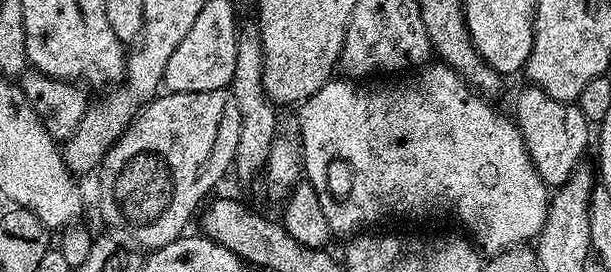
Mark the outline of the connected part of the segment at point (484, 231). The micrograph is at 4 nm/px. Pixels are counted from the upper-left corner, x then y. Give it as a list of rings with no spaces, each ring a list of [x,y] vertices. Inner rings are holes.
[[[444,63],[433,64],[426,64],[420,72],[410,72],[405,75],[410,75],[410,77],[405,77],[402,81],[395,82],[394,85],[381,85],[378,89],[368,89],[365,83],[358,83],[353,79],[340,79],[341,81],[331,79],[326,85],[319,87],[319,91],[315,91],[315,95],[300,102],[296,112],[298,111],[297,125],[301,128],[299,140],[303,158],[303,173],[307,178],[307,184],[315,187],[315,195],[319,195],[319,207],[323,207],[323,215],[327,215],[330,234],[356,234],[360,230],[357,229],[360,225],[373,227],[380,217],[389,217],[392,213],[397,217],[425,217],[428,213],[439,212],[440,209],[450,209],[465,224],[466,231],[470,233],[468,236],[471,238],[472,244],[482,254],[496,255],[506,249],[521,247],[532,242],[540,233],[545,222],[551,193],[547,186],[541,182],[541,176],[537,174],[531,163],[529,153],[521,138],[521,132],[517,129],[516,120],[509,118],[508,121],[499,110],[492,109],[485,102],[488,100],[482,94],[474,91],[469,82],[459,76],[451,66]]]

